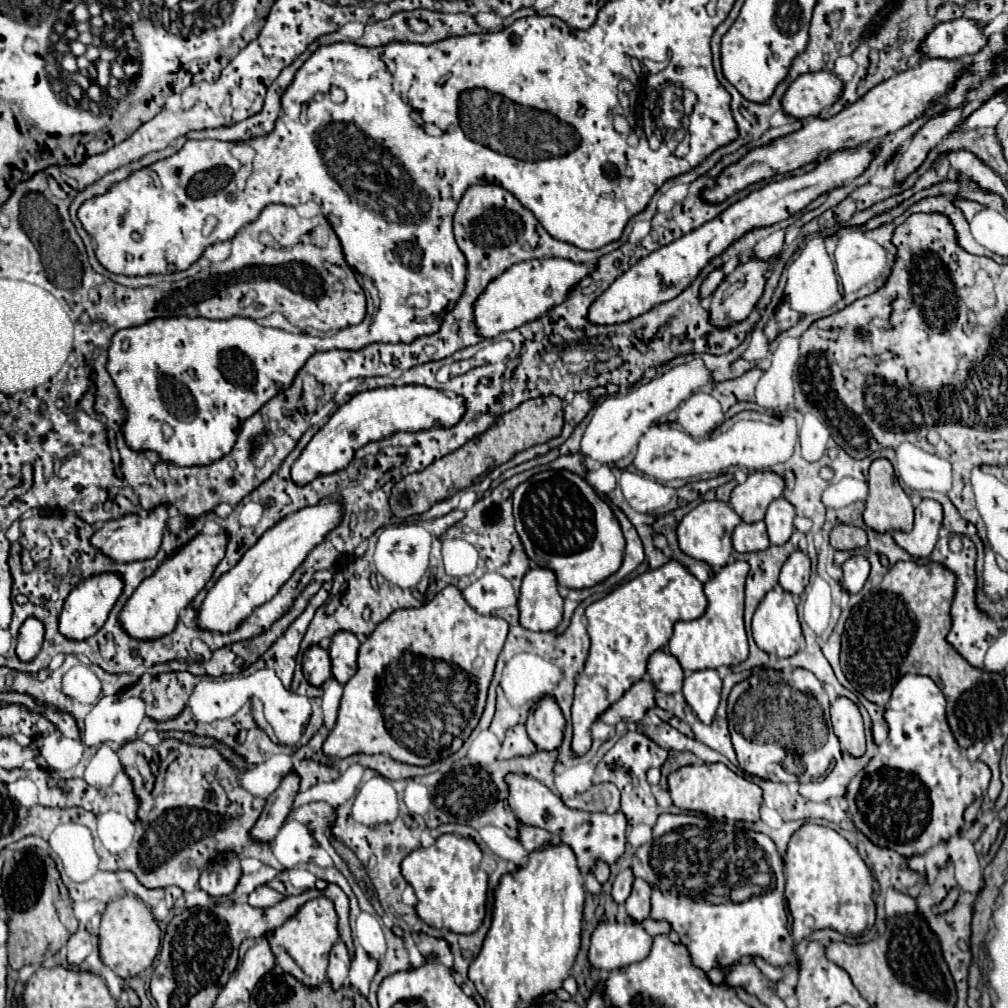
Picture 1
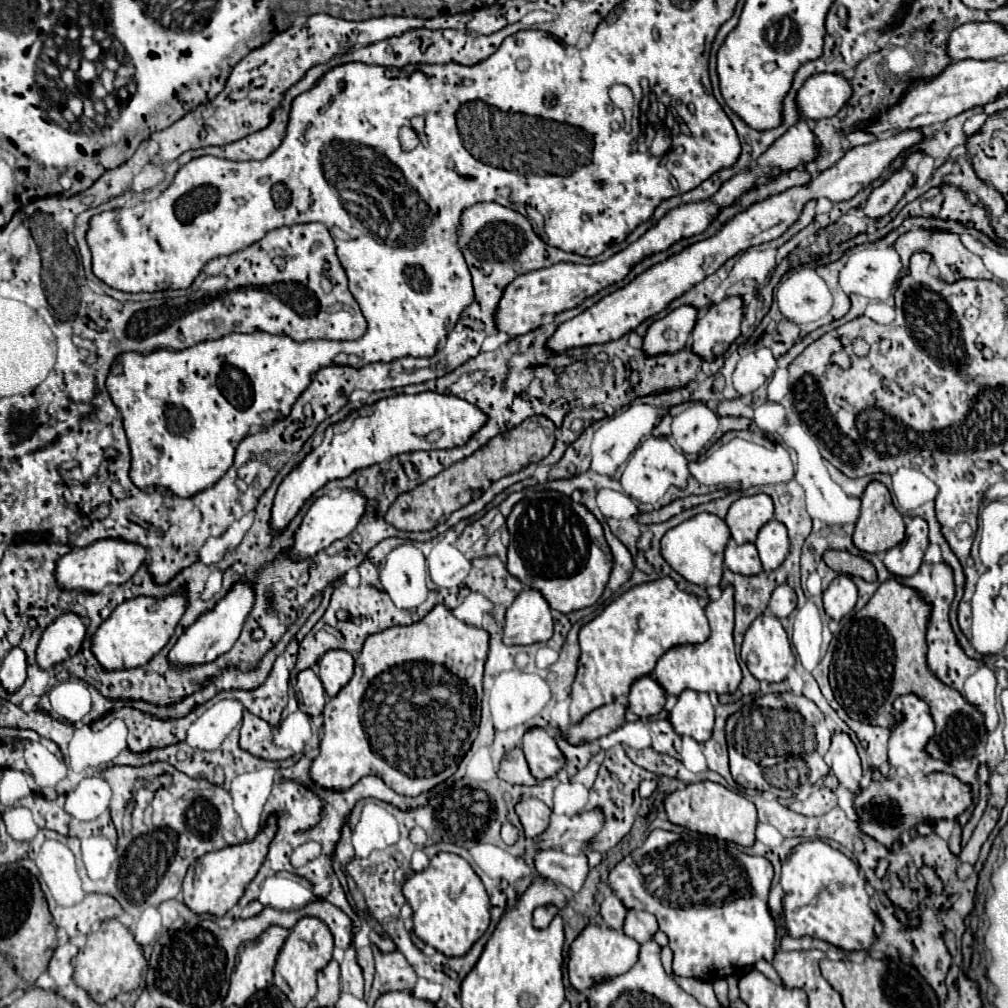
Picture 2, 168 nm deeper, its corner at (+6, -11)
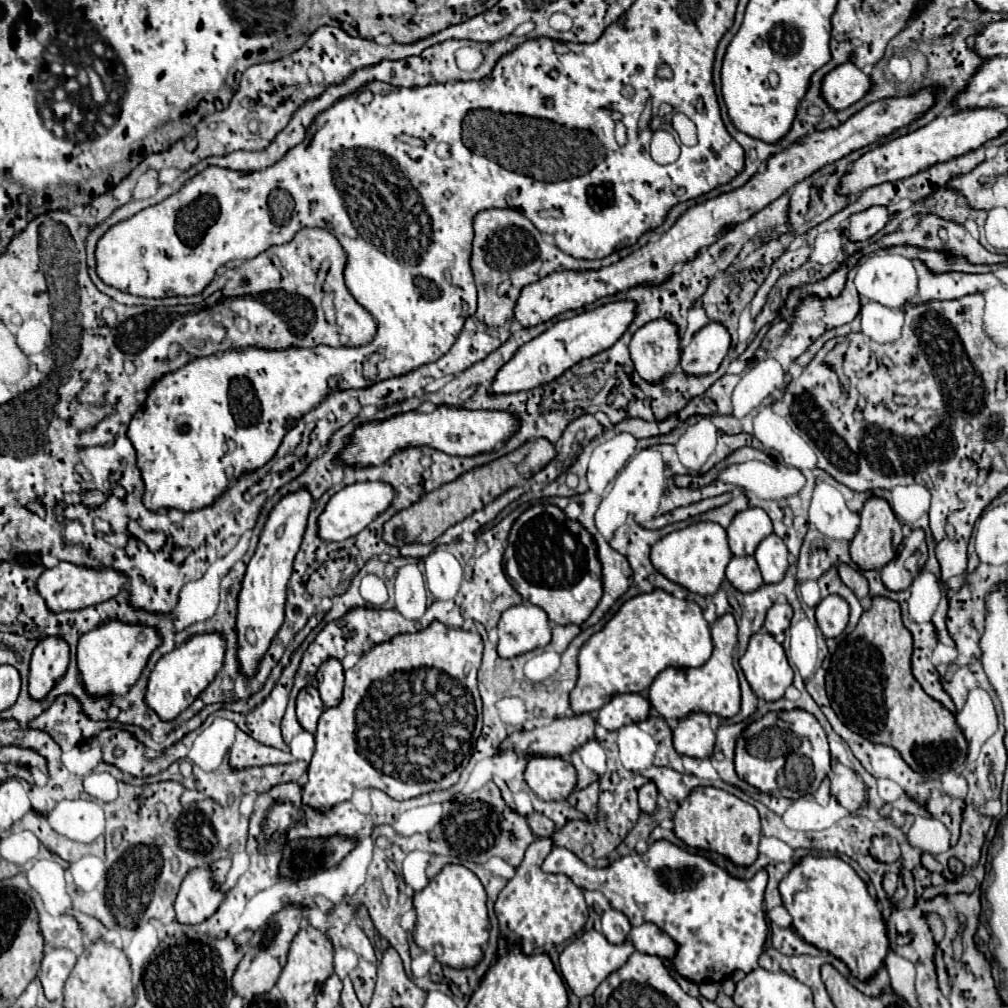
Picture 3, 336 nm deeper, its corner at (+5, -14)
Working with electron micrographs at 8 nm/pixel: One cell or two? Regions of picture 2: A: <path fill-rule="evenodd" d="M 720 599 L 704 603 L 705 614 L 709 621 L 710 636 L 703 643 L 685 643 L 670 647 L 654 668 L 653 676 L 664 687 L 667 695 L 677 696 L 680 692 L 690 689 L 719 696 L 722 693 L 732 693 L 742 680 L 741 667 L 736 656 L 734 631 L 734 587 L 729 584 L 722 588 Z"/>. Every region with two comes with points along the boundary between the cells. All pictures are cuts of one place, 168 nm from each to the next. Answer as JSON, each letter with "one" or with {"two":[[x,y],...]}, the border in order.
{"A":"one"}

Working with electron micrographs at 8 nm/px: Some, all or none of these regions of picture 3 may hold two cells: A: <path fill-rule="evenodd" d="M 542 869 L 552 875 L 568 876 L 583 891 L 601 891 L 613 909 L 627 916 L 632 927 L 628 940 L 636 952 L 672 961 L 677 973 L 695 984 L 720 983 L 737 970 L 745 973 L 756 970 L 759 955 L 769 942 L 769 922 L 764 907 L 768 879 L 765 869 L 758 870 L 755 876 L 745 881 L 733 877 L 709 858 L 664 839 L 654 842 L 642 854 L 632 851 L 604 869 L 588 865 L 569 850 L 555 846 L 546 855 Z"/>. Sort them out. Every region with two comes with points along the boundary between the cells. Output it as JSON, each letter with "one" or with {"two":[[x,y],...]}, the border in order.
{"A":{"two":[[632,927],[647,921],[657,925],[677,944],[672,960]]}}

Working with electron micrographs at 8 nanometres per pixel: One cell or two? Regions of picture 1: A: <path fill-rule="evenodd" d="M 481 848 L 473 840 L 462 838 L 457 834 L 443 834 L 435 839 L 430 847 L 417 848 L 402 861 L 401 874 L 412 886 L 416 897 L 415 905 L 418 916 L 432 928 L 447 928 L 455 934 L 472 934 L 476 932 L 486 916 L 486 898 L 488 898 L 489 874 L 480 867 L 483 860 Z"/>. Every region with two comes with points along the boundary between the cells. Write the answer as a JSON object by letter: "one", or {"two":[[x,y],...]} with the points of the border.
{"A":"one"}

